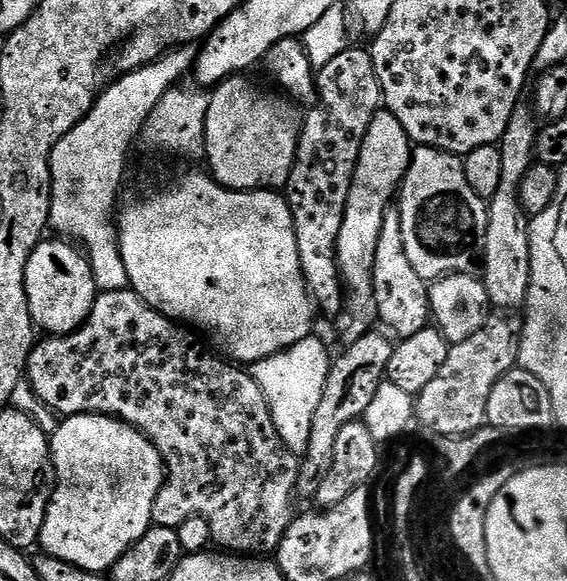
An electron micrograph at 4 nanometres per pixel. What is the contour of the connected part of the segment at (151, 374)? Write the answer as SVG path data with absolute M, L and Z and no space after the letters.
M131 289L127 291L103 291L93 303L93 312L86 319L78 331L70 335L60 337L45 337L34 346L29 354L29 360L25 366L25 378L35 389L39 401L47 405L59 417L71 415L109 415L113 419L119 419L123 423L129 423L136 431L141 431L160 449L165 457L165 483L159 489L153 506L153 522L159 527L178 528L189 519L205 519L211 529L211 540L218 543L220 550L225 553L236 553L242 557L269 557L276 552L277 547L283 541L287 529L293 523L295 510L293 511L293 499L295 500L295 488L299 463L296 458L287 458L285 442L279 437L275 429L275 421L269 412L267 401L263 397L263 389L253 380L252 374L216 354L204 351L199 344L193 343L194 336L184 326L178 325L174 320L155 310L147 301L135 294Z

